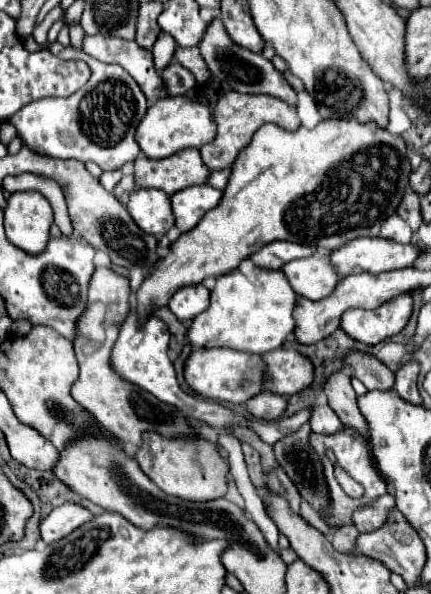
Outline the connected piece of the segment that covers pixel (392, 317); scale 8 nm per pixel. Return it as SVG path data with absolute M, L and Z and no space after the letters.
M401 293L377 309L349 309L341 319L345 333L367 345L377 345L397 335L409 321L413 311L411 293Z

